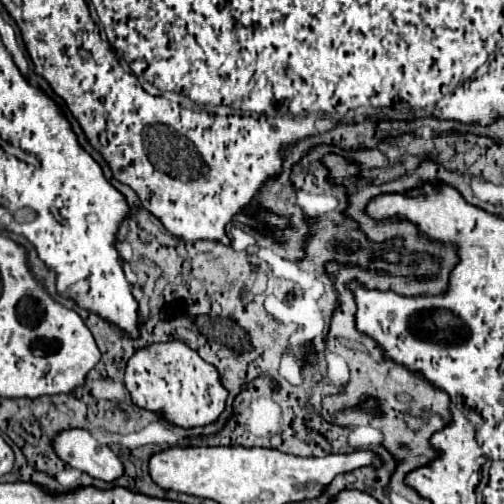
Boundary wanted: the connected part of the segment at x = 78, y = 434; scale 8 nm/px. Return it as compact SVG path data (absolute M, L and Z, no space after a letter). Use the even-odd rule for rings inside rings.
M63 429L53 437L51 445L61 461L95 479L109 483L123 473L123 465L117 455L107 445L93 439L85 429Z

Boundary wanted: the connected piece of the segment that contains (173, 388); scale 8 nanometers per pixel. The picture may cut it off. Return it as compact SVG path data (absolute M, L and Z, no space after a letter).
M181 341L153 343L139 349L126 363L124 383L135 405L159 411L171 423L181 427L201 427L215 421L227 399L227 391L219 383L217 369L205 363Z

